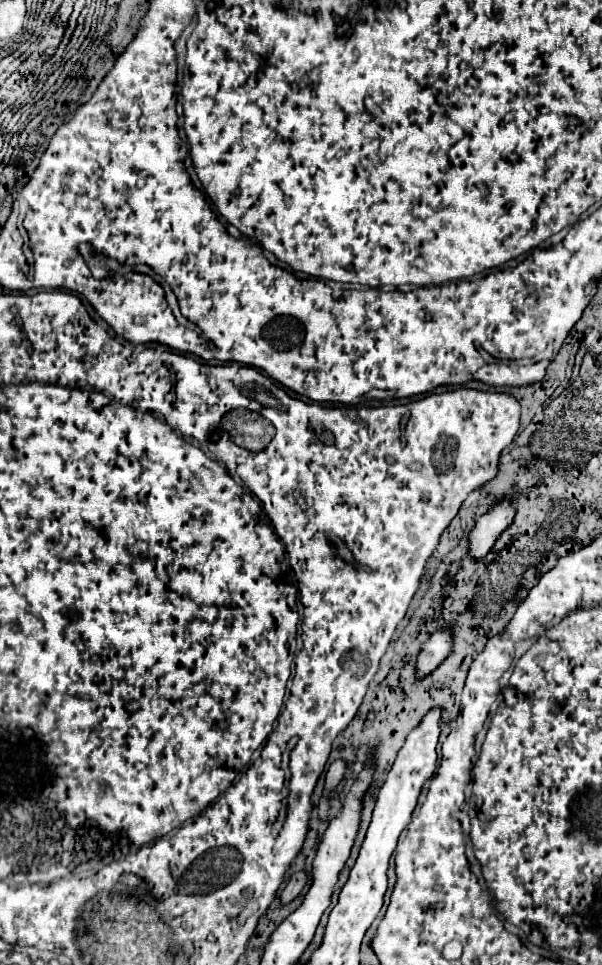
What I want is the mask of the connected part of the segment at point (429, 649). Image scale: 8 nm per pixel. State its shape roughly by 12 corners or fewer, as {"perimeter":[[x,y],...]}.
{"perimeter":[[440,628],[416,658],[416,678],[432,674],[452,654],[452,630]]}

